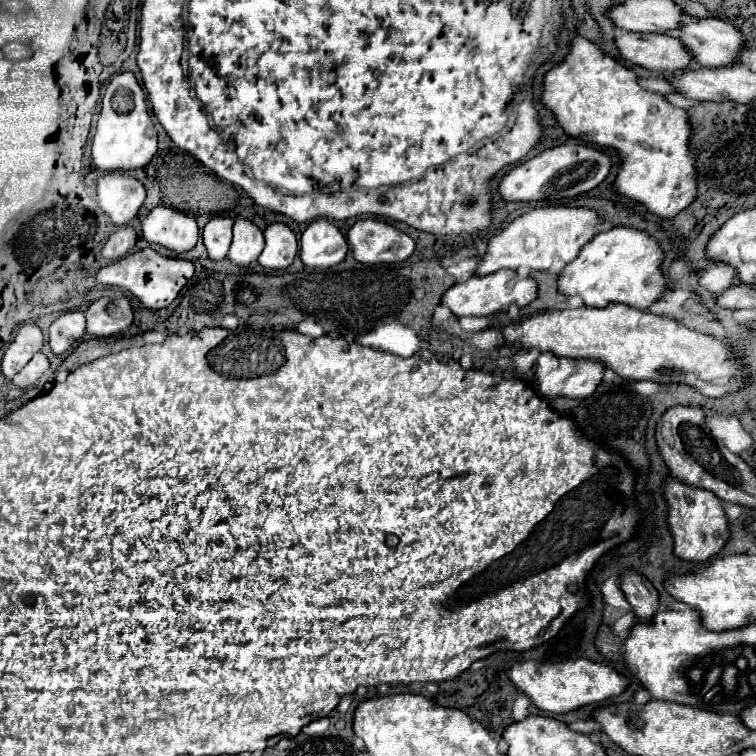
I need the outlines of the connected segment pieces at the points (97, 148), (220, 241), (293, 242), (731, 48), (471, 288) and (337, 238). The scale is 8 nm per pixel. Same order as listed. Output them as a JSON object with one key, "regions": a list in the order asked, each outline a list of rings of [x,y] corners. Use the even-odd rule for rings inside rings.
{"regions":[[[[133,73],[115,75],[103,95],[103,109],[93,137],[93,163],[103,171],[131,171],[147,167],[157,153],[157,131],[145,105],[145,93]]],[[[213,217],[203,227],[203,243],[207,247],[207,253],[211,259],[225,259],[229,245],[231,245],[231,217]]],[[[273,223],[265,229],[265,249],[259,263],[265,269],[285,269],[297,255],[297,237],[285,223]]],[[[717,17],[679,25],[679,41],[695,55],[695,67],[733,65],[745,45],[741,31]]],[[[495,271],[485,277],[471,277],[465,283],[455,283],[451,289],[447,289],[441,297],[441,305],[449,307],[451,313],[461,319],[461,317],[487,317],[493,313],[503,313],[509,309],[509,305],[523,307],[531,303],[537,297],[537,283],[529,277],[519,279],[515,271]]],[[[327,219],[313,221],[301,235],[301,261],[307,267],[333,267],[347,255],[347,241]]]]}

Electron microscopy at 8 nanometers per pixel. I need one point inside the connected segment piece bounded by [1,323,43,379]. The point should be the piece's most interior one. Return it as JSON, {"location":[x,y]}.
{"location":[28,339]}

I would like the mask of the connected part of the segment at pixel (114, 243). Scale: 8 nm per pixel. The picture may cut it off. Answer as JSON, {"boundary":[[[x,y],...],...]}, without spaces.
{"boundary":[[[121,227],[119,231],[115,231],[107,241],[105,245],[101,247],[101,257],[103,259],[121,259],[127,255],[127,251],[135,245],[137,241],[137,235],[135,235],[135,229],[131,227]]]}

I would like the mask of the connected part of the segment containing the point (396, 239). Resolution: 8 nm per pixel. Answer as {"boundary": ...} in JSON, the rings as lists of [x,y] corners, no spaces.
{"boundary":[[[365,217],[359,219],[347,233],[353,257],[365,265],[403,263],[415,251],[415,241],[397,227]]]}

